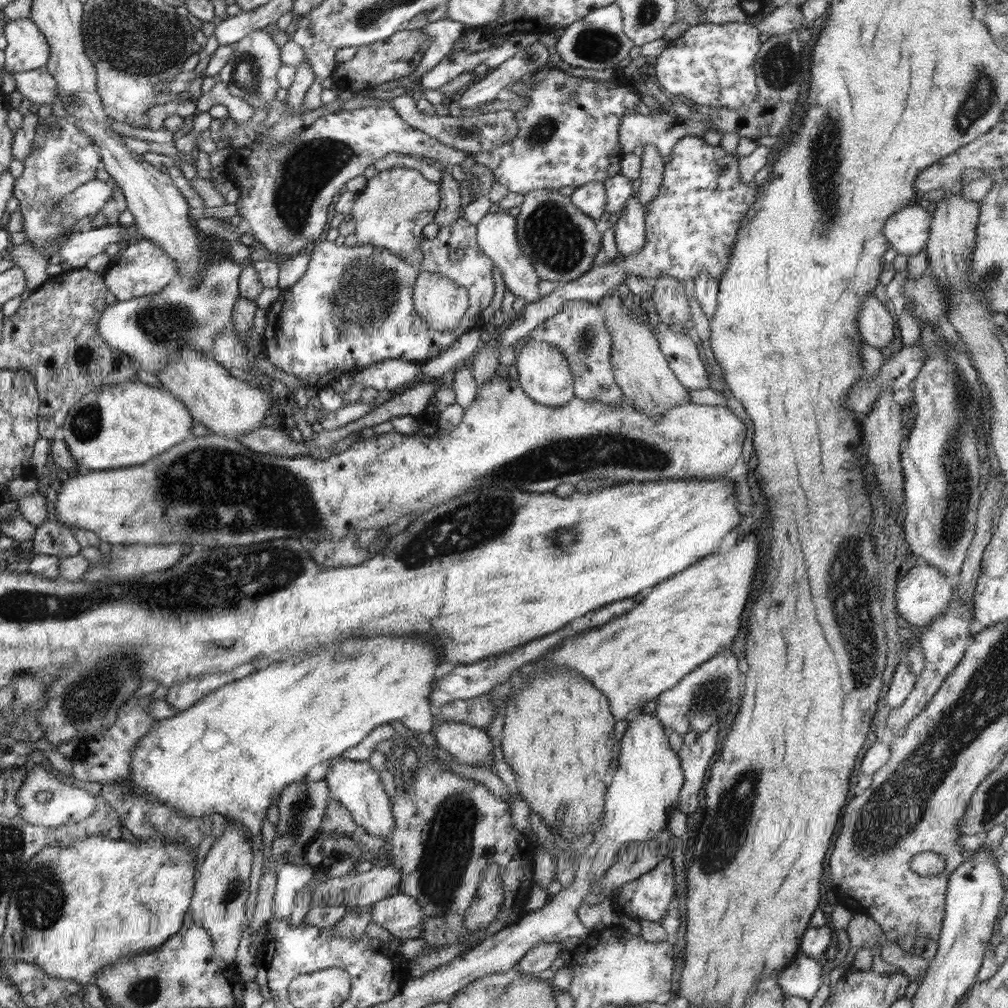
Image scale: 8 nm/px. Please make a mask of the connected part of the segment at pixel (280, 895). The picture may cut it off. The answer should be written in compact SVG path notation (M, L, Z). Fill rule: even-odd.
M284 864L277 868L276 894L274 894L274 906L272 906L275 918L289 918L294 911L294 900L298 892L302 891L313 879L313 871L310 865Z

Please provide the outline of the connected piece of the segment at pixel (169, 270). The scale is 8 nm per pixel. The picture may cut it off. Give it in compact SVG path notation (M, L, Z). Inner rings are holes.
M140 238L130 242L123 251L113 259L104 278L107 279L108 290L117 298L117 301L126 302L132 298L160 295L162 288L168 286L179 274L179 263L157 243Z

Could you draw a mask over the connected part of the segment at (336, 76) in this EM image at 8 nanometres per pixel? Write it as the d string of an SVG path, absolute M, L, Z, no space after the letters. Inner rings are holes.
M422 29L401 30L389 39L359 46L352 59L336 65L328 85L338 92L350 91L356 95L374 88L396 84L397 79L414 74L428 46L430 46L430 38Z

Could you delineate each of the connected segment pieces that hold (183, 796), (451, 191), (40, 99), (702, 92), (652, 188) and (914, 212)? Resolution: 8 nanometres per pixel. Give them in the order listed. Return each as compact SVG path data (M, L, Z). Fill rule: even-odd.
M378 636L378 638L360 638L360 640L344 640L334 644L317 647L314 651L301 653L292 656L284 662L268 662L262 668L241 678L239 681L228 683L221 686L214 693L201 698L190 709L178 711L174 716L164 720L154 721L151 724L147 735L139 738L138 744L132 751L132 762L130 762L130 775L132 775L132 790L134 795L142 795L150 801L158 801L162 805L175 809L184 819L200 819L208 817L208 814L218 813L224 817L230 817L246 826L247 830L255 837L261 836L263 821L267 816L270 805L277 804L283 795L283 791L291 786L292 783L302 780L307 776L308 771L316 765L332 762L338 759L345 750L360 744L372 730L381 724L395 723L399 727L408 729L410 732L426 732L435 734L436 719L430 711L429 694L431 682L434 680L435 670L441 661L439 652L434 650L430 642L424 638L388 638L388 636Z
M448 168L443 171L441 178L440 204L433 222L438 226L448 226L456 222L463 216L460 206L462 206L462 196L459 183L452 177L450 168Z
M47 67L29 70L28 72L16 72L12 74L16 82L16 90L23 97L28 98L33 105L53 105L56 100L57 83L48 72Z
M703 22L691 26L680 37L670 41L657 56L653 76L656 76L657 83L666 94L674 94L676 98L684 96L703 110L709 106L738 110L752 105L759 93L755 71L756 57L762 48L759 34L759 30L751 23Z
M653 144L644 145L641 156L640 189L638 196L645 210L649 202L658 194L663 179L664 157Z
M920 204L908 205L888 217L882 232L891 248L909 257L925 250L931 218L932 213Z

